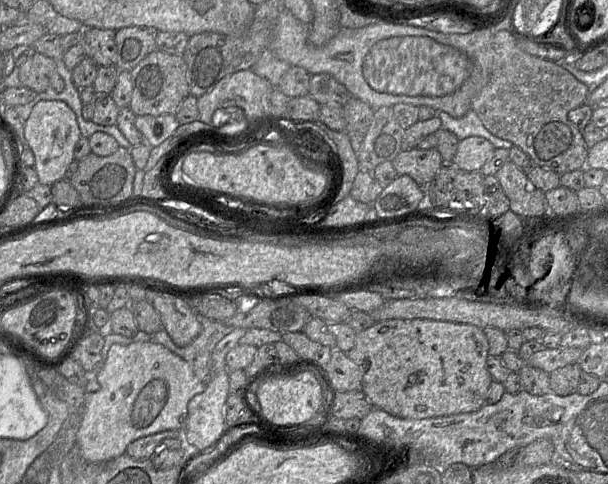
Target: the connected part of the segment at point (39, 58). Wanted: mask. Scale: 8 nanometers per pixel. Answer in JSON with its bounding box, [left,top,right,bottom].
[19,52,64,93]

